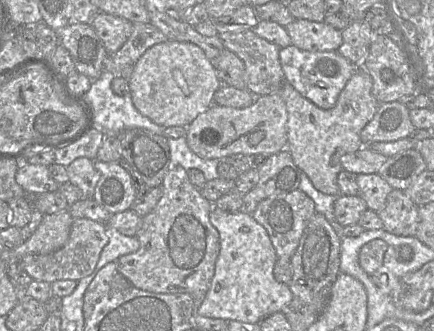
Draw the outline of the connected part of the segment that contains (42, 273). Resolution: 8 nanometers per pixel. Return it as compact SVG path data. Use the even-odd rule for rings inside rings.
M88 218L73 219L66 244L50 254L27 254L21 258L22 270L33 280L53 283L58 280L73 280L89 276L95 269L101 251L108 243L107 226Z

